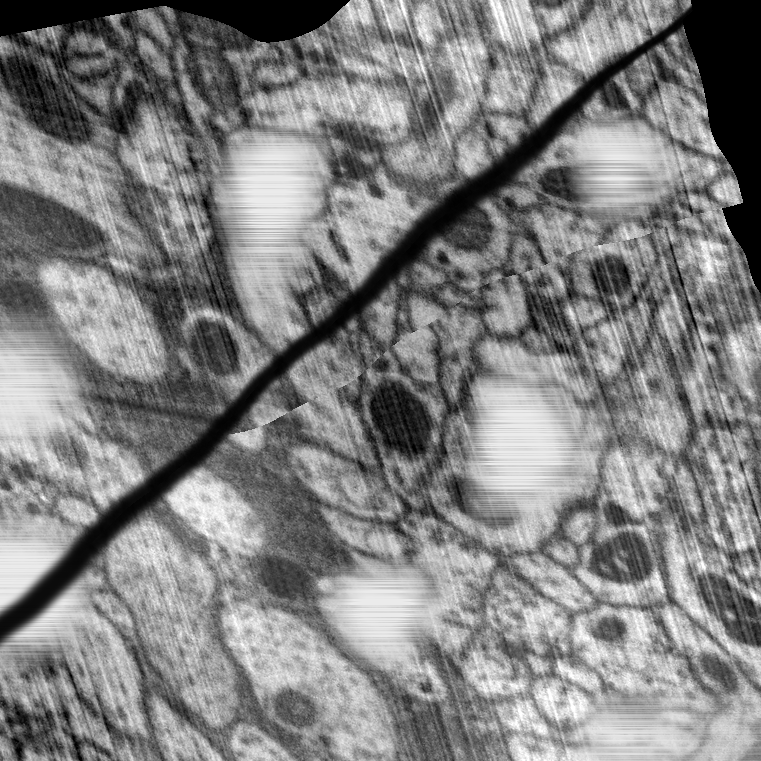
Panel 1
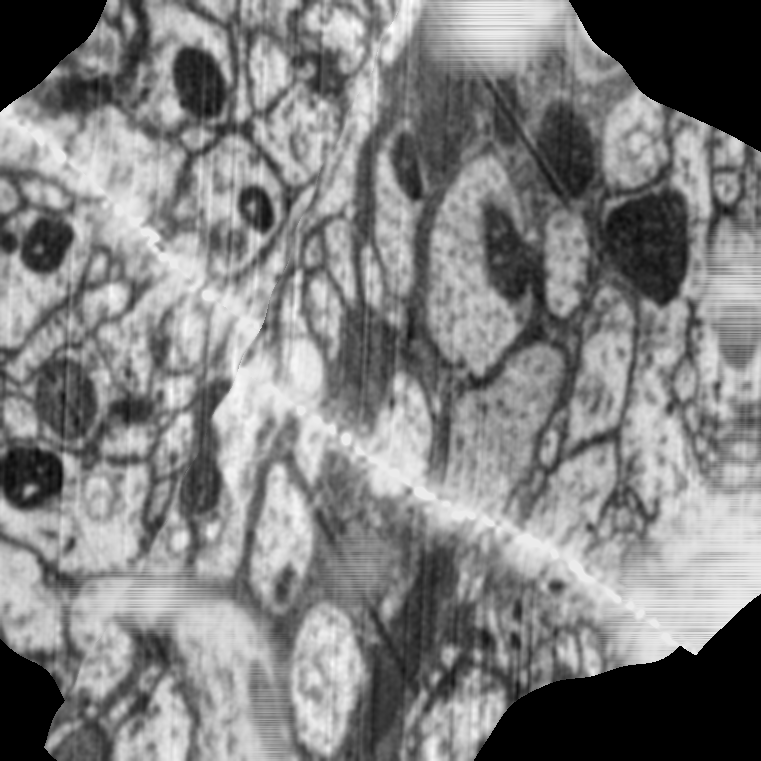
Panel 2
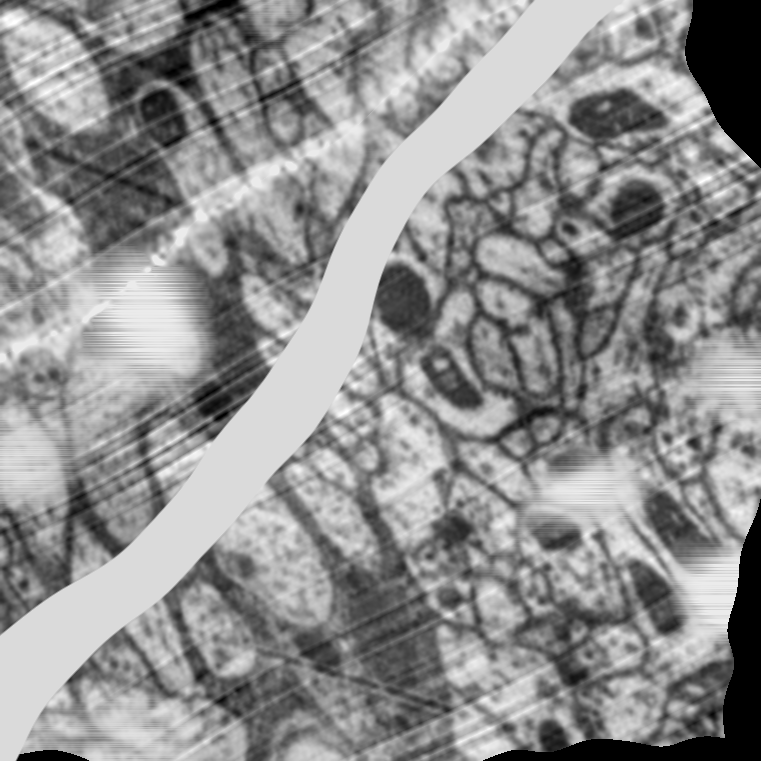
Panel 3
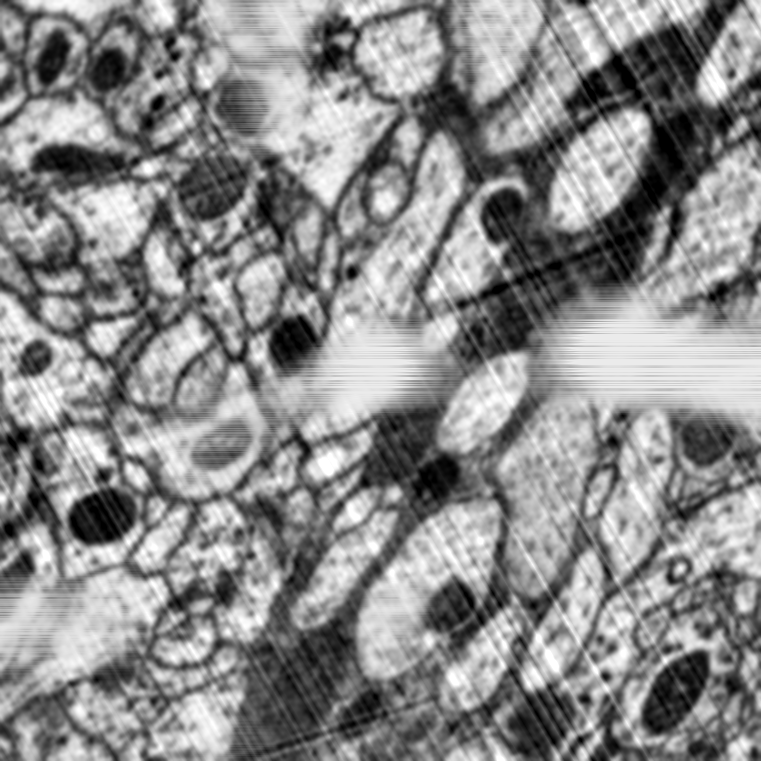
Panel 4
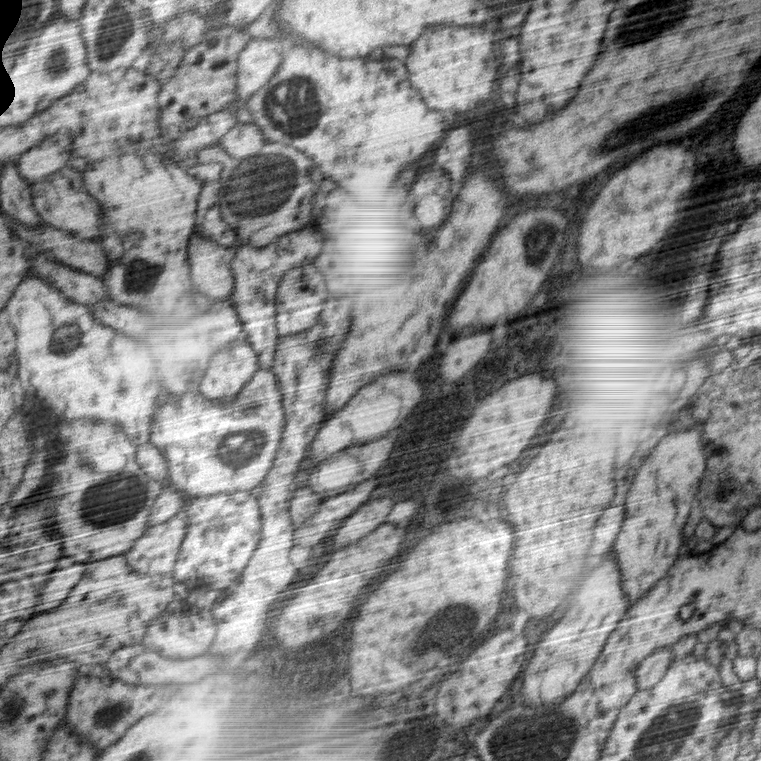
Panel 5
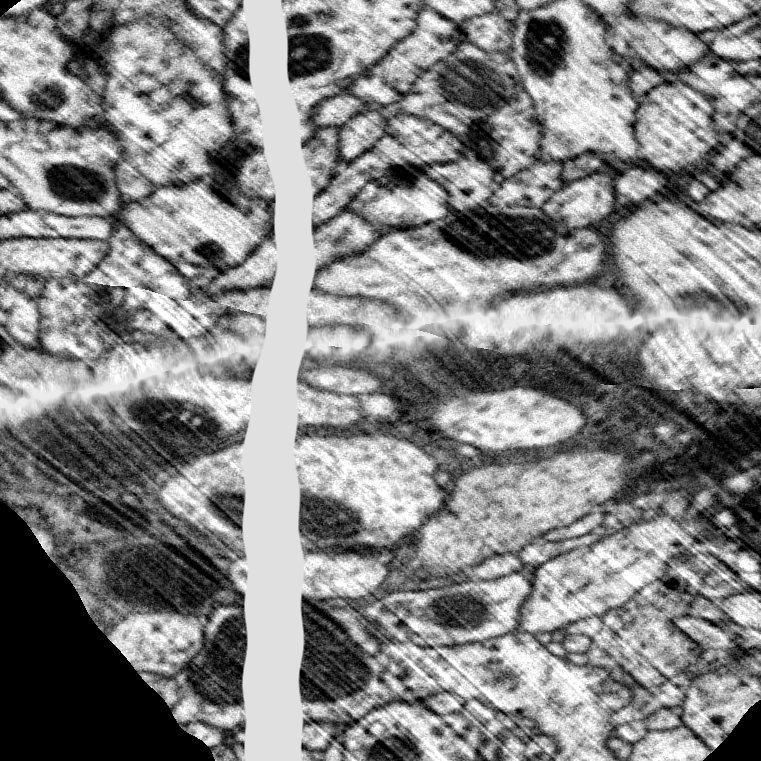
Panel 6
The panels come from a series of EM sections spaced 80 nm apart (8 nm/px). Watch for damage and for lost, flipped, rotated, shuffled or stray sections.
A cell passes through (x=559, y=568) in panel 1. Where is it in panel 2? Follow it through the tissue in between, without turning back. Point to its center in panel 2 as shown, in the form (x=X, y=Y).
(x=273, y=70)

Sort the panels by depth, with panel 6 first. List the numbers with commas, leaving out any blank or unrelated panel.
6, 2, 5, 4, 1, 3

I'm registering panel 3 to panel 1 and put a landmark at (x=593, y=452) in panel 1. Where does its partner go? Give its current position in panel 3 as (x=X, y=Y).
(x=575, y=359)

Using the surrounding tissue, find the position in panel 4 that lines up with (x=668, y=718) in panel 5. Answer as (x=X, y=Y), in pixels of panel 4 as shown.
(x=672, y=677)

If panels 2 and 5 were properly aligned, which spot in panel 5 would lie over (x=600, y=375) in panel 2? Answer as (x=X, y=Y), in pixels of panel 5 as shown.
(x=587, y=615)

